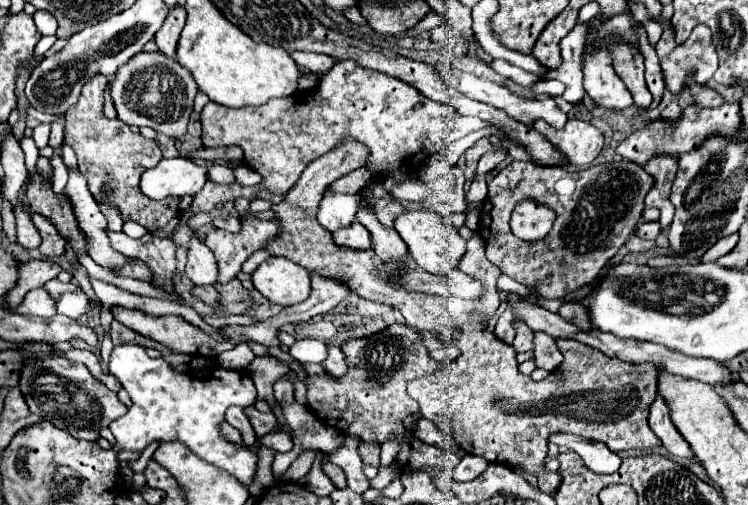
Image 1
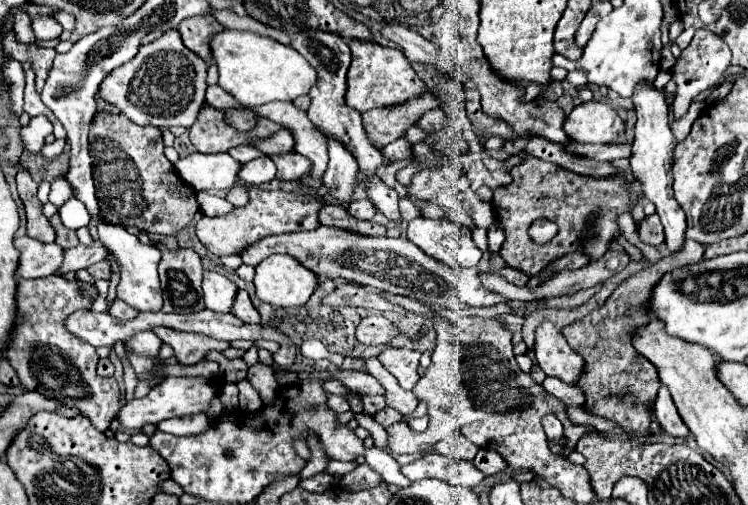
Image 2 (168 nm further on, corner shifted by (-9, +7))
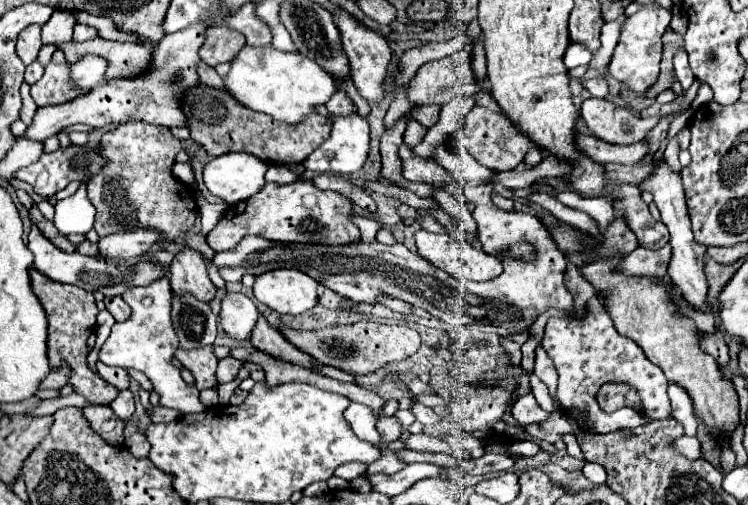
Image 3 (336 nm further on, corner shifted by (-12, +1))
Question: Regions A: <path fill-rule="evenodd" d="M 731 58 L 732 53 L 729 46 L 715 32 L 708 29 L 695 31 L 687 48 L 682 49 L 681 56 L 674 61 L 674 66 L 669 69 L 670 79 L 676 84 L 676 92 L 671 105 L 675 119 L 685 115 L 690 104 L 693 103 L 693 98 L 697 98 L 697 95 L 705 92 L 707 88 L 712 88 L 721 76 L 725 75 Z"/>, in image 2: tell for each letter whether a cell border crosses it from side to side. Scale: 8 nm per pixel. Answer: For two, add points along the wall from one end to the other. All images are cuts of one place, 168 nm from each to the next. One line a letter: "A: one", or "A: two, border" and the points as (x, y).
A: one

